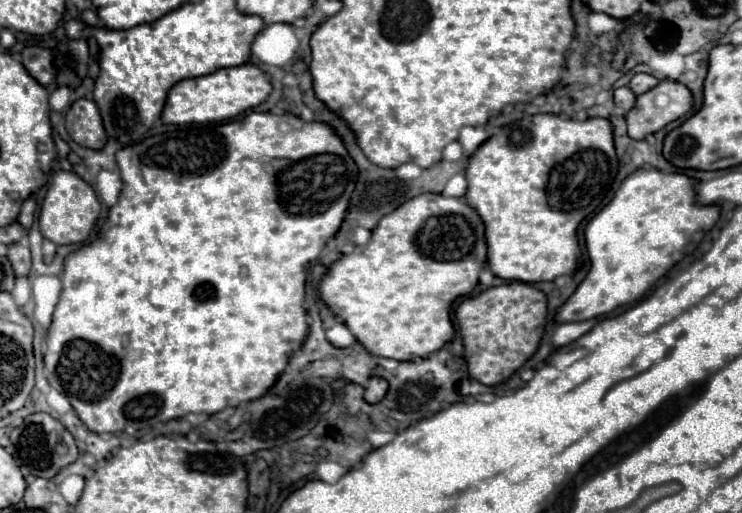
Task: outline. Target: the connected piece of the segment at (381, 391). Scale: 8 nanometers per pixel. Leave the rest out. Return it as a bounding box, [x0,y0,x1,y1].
[364,377,388,403]

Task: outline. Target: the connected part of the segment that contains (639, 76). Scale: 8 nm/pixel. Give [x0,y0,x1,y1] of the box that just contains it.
[628,73,658,95]

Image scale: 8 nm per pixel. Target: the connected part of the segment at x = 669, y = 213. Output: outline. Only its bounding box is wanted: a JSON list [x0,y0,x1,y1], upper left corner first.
[554,169,718,323]

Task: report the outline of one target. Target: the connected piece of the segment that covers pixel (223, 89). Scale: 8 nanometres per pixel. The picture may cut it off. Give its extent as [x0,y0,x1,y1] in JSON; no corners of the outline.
[162,63,272,125]

